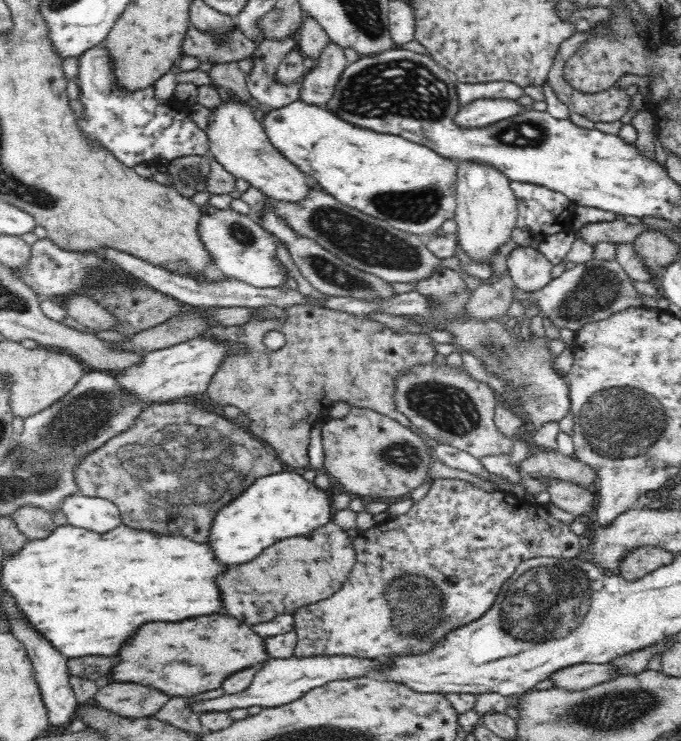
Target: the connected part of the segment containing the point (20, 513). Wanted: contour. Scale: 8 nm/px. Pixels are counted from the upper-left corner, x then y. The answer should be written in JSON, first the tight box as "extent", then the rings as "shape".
{"extent":[13,506,56,542],"shape":[[[24,506],[16,511],[13,520],[28,542],[46,540],[50,534],[54,534],[56,529],[51,516],[40,508]]]}

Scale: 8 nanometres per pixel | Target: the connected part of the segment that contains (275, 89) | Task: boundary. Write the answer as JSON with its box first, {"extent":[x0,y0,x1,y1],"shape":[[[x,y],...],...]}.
{"extent":[246,38,302,110],"shape":[[[296,38],[284,42],[263,40],[257,44],[257,49],[250,57],[253,64],[250,73],[246,74],[246,86],[250,97],[261,106],[272,110],[300,101],[302,78],[284,84],[276,76],[286,54],[297,48]]]}

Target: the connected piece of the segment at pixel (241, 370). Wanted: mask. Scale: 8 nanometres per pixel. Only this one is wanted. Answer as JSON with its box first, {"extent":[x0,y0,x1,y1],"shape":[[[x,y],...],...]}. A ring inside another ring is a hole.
{"extent":[170,306,438,468],"shape":[[[292,306],[285,310],[288,314],[286,320],[281,319],[254,319],[243,325],[222,326],[214,325],[205,334],[200,336],[213,336],[216,340],[233,340],[247,344],[249,351],[240,355],[230,355],[225,358],[217,373],[212,377],[207,392],[182,396],[170,403],[182,402],[198,406],[208,413],[236,421],[246,428],[251,435],[266,441],[275,450],[278,458],[296,468],[309,468],[310,457],[310,430],[319,420],[320,412],[330,408],[335,402],[344,401],[352,407],[370,409],[386,415],[394,421],[410,429],[412,424],[406,415],[400,413],[392,401],[394,394],[394,378],[416,364],[433,362],[438,354],[436,342],[426,333],[398,334],[390,327],[376,321],[368,321],[357,315],[317,308],[316,306]],[[271,330],[282,332],[285,345],[278,349],[270,349],[264,343],[264,335]]]}

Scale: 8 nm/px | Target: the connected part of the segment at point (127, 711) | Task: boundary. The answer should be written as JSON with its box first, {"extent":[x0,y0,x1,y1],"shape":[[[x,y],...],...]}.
{"extent":[95,682,169,719],"shape":[[[132,682],[108,683],[99,686],[95,694],[98,706],[130,719],[152,717],[169,698],[169,695],[162,694],[154,688]]]}

